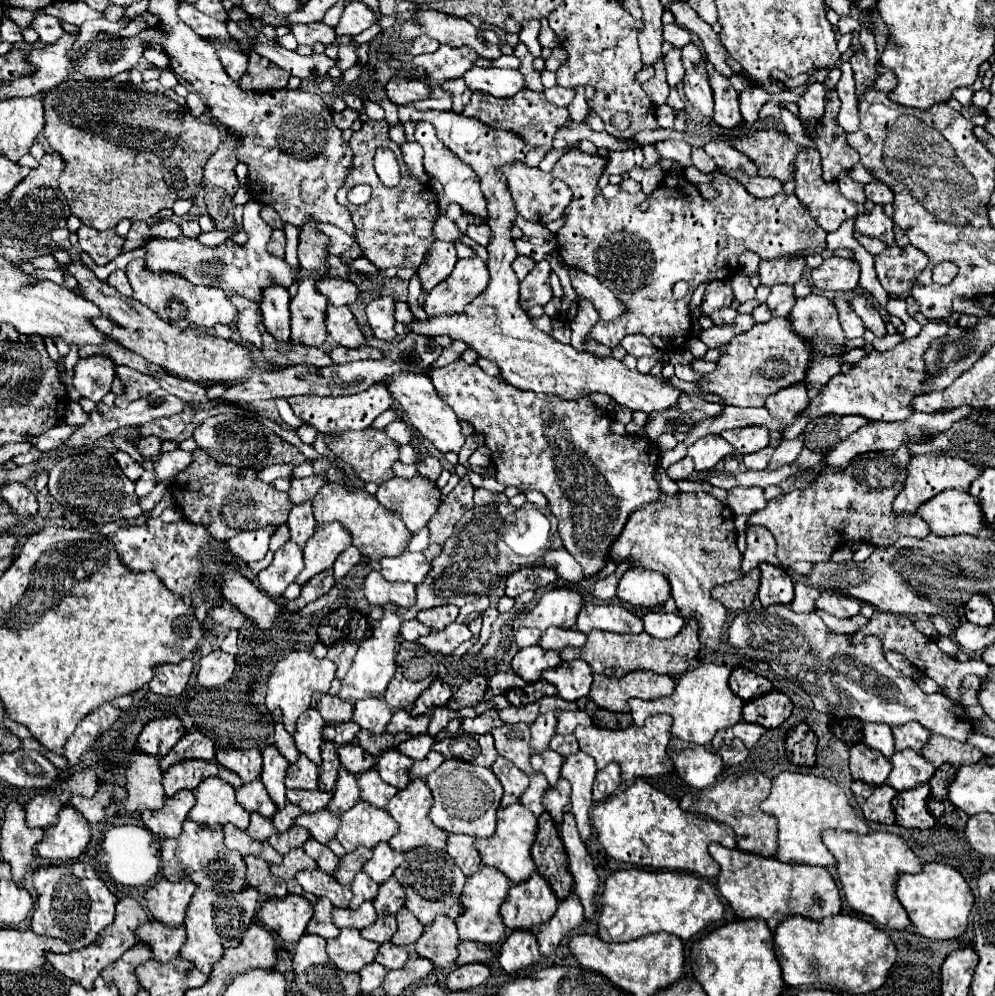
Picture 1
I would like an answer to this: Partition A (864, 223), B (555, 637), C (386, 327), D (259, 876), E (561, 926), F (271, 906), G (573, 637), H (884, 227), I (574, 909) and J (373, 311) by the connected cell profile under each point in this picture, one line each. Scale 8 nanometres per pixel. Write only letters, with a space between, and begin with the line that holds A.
A H
B G
C J
D
E I
F

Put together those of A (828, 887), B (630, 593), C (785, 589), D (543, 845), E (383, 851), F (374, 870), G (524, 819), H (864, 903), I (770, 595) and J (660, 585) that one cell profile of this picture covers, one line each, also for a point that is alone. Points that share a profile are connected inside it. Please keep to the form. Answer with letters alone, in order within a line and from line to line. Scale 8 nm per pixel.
A
B J
C I
D
E F
G
H

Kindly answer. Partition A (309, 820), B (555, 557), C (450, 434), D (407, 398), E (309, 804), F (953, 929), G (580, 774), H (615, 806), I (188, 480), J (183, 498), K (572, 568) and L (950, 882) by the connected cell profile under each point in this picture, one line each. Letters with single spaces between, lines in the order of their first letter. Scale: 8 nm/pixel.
A
B K
C D
E
F L
G
H
I J

